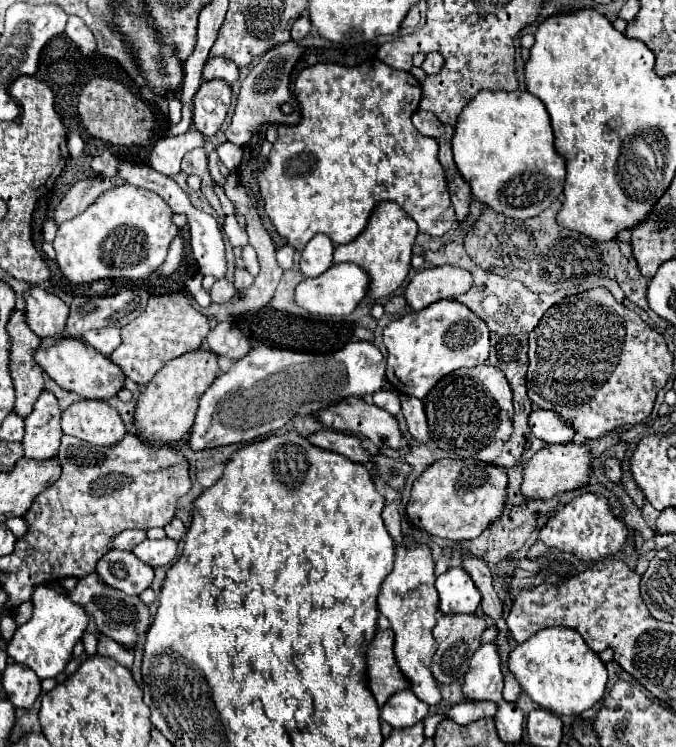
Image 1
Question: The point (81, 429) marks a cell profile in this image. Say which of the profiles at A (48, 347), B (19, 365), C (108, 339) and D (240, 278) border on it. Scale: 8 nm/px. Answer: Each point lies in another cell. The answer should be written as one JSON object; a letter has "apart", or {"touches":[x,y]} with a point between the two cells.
{"A":{"touches":[93,399]},"B":"apart","C":"apart","D":"apart"}

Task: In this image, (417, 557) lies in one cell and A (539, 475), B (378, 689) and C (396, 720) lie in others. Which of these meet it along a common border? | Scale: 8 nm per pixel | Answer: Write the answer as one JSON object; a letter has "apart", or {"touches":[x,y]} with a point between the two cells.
{"A":"apart","B":{"touches":[395,659]},"C":{"touches":[419,698]}}

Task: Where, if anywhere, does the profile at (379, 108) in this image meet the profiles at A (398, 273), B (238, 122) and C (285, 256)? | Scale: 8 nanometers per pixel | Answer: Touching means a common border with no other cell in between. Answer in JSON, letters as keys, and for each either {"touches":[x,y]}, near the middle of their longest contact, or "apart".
{"A":{"touches":[371,213]},"B":{"touches":[299,108]},"C":{"touches":[290,245]}}

